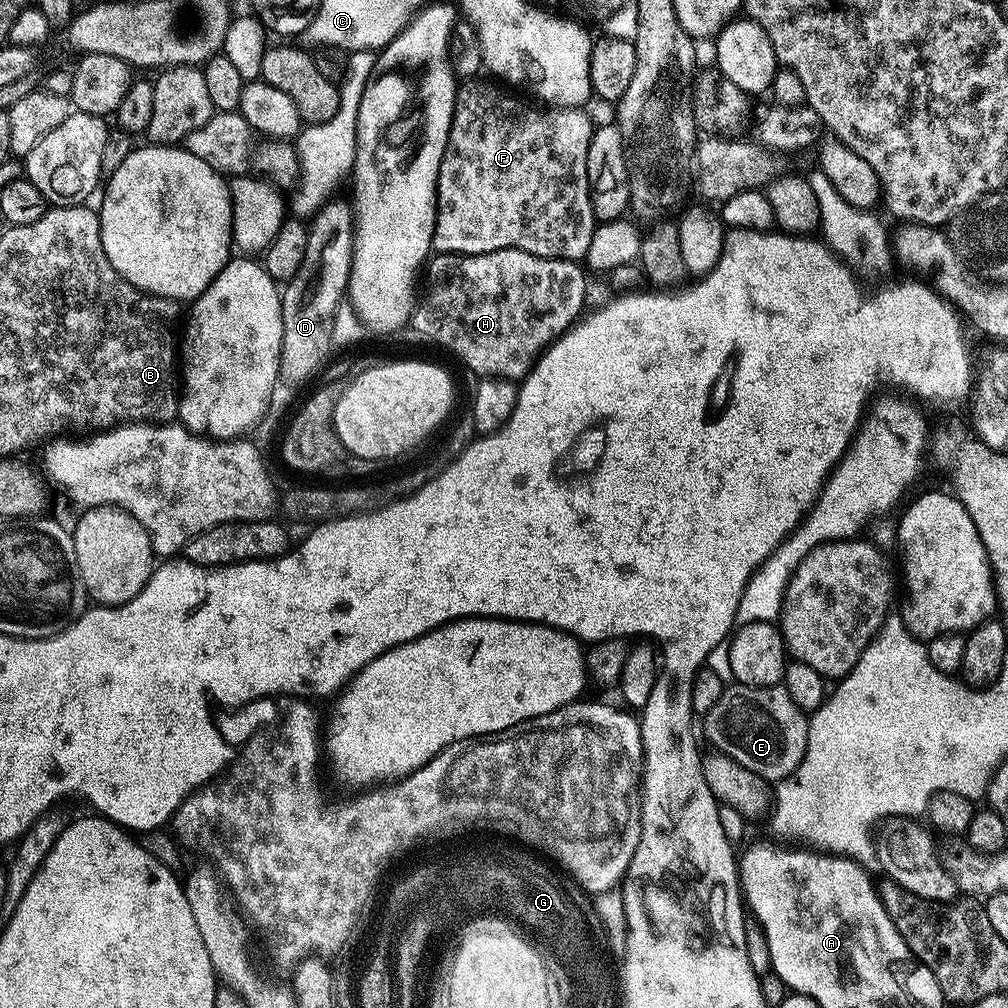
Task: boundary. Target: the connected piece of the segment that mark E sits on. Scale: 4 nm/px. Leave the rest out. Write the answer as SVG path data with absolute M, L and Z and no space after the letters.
M745 684L725 687L718 706L702 720L717 749L769 782L787 781L795 773L806 754L808 722L809 717L782 686L747 688Z

